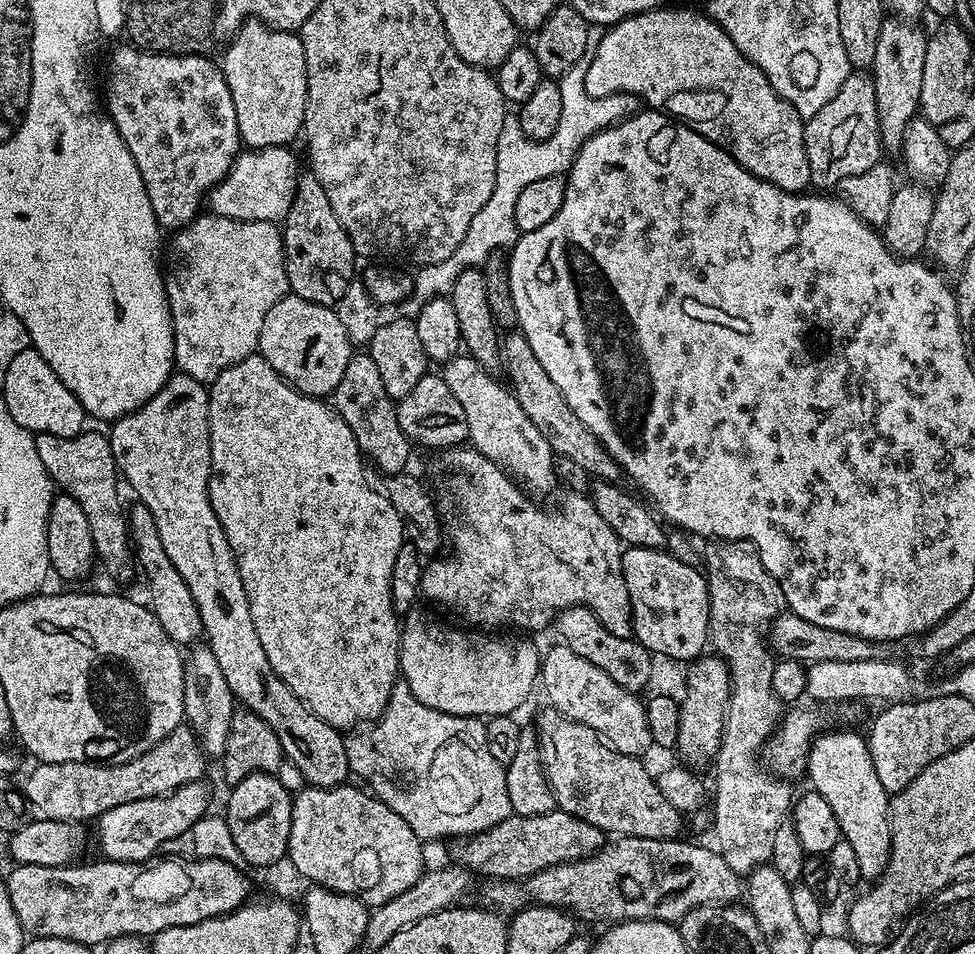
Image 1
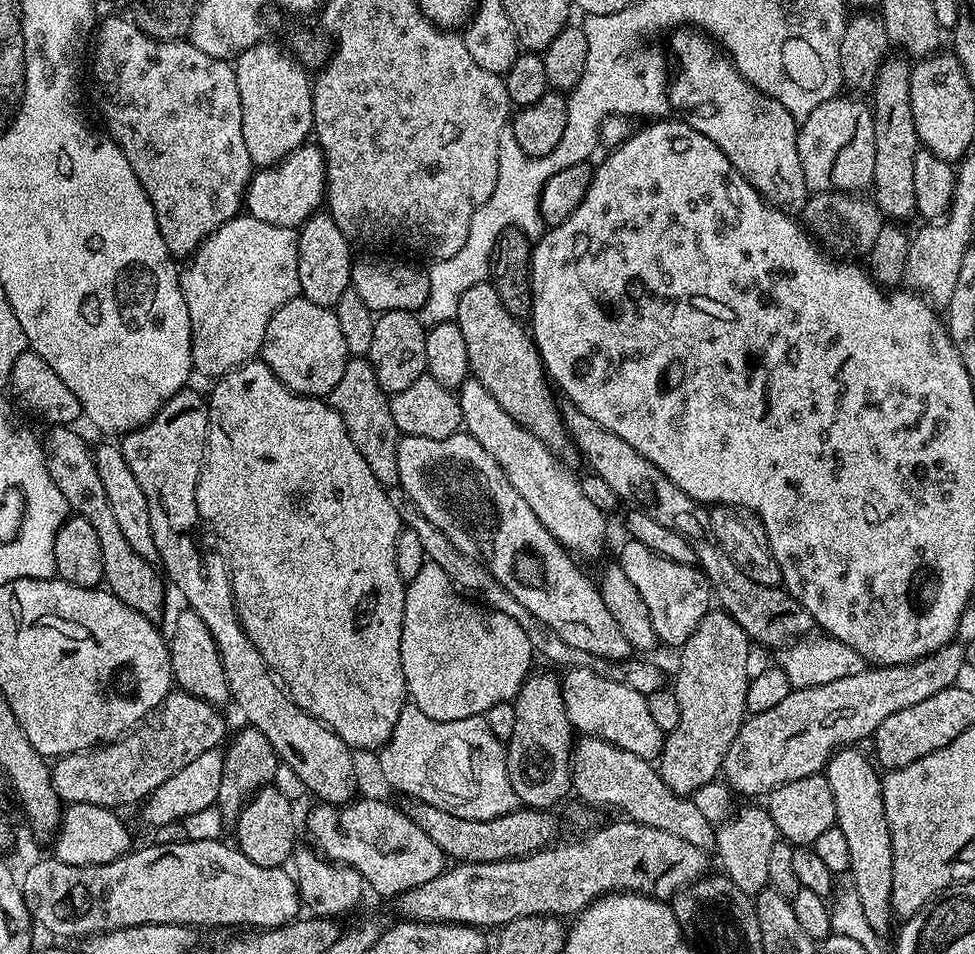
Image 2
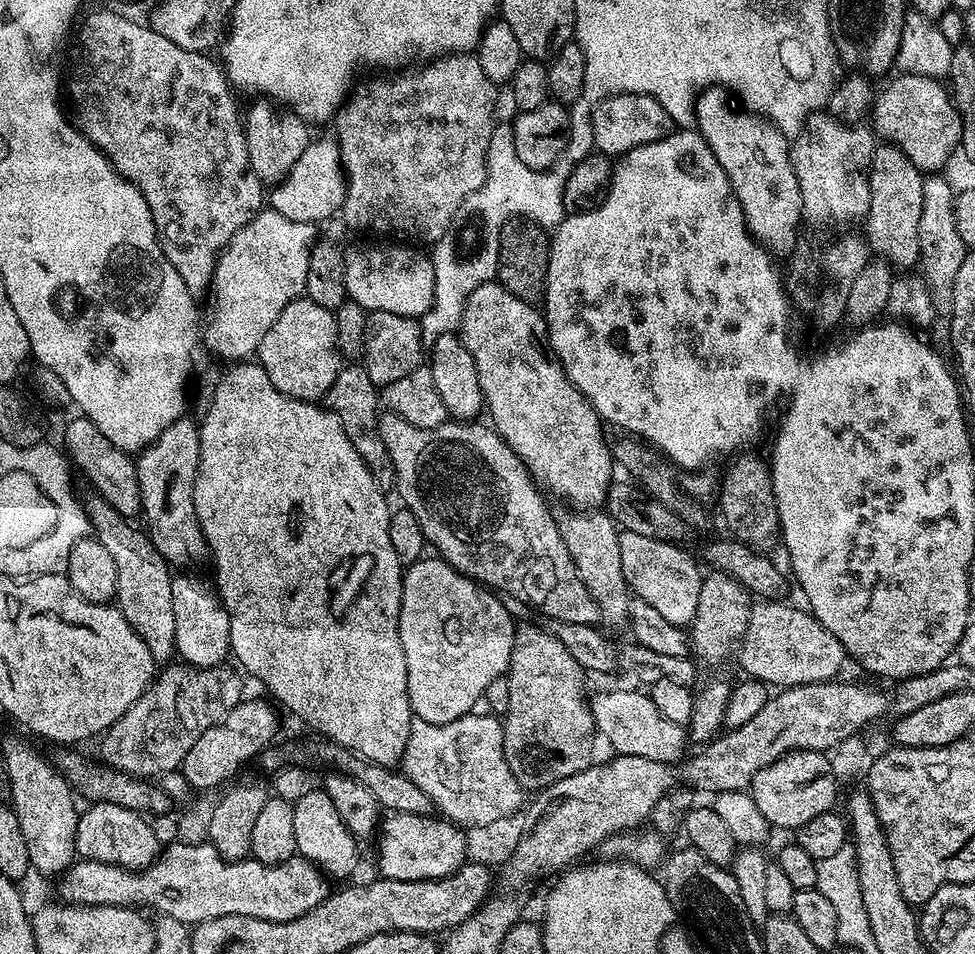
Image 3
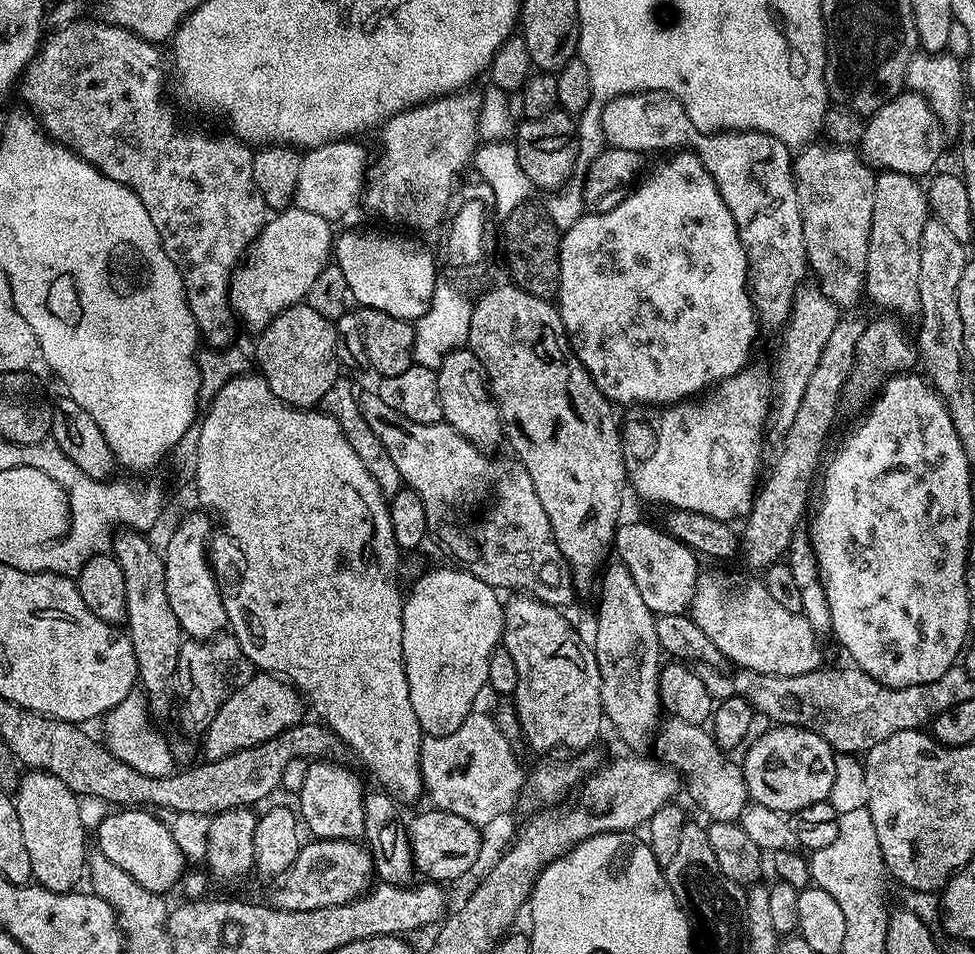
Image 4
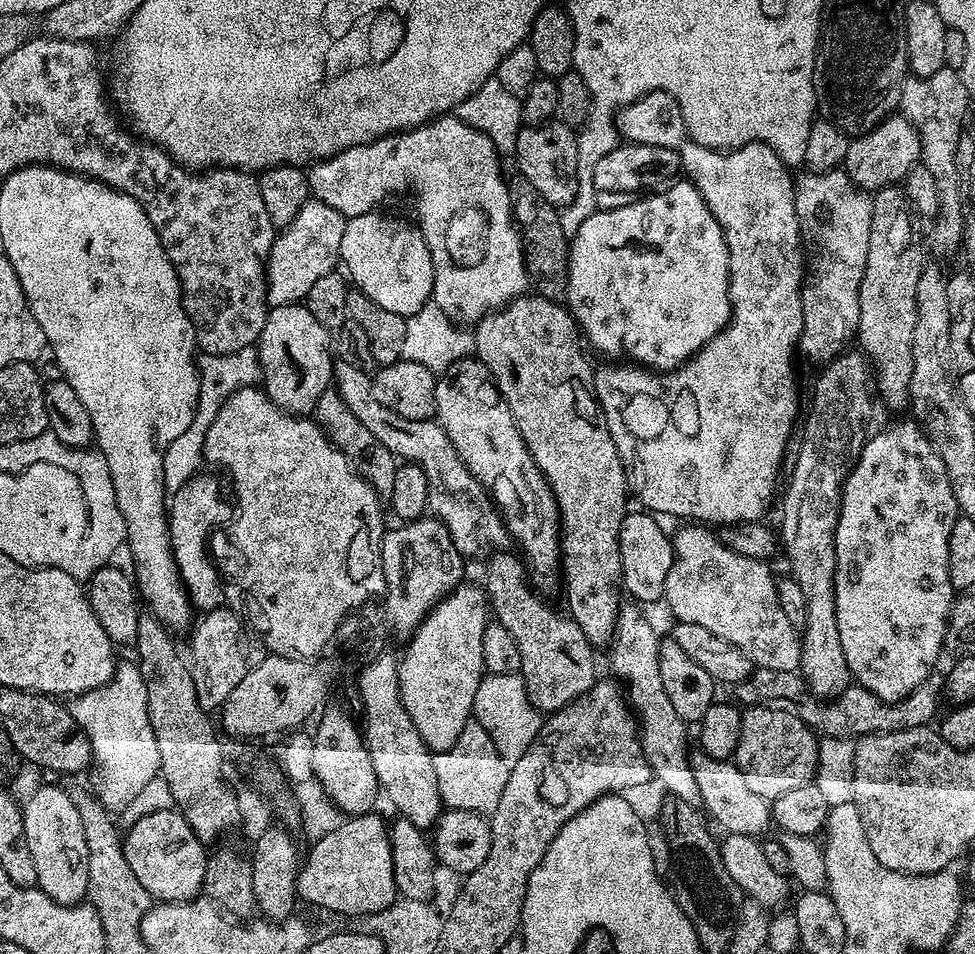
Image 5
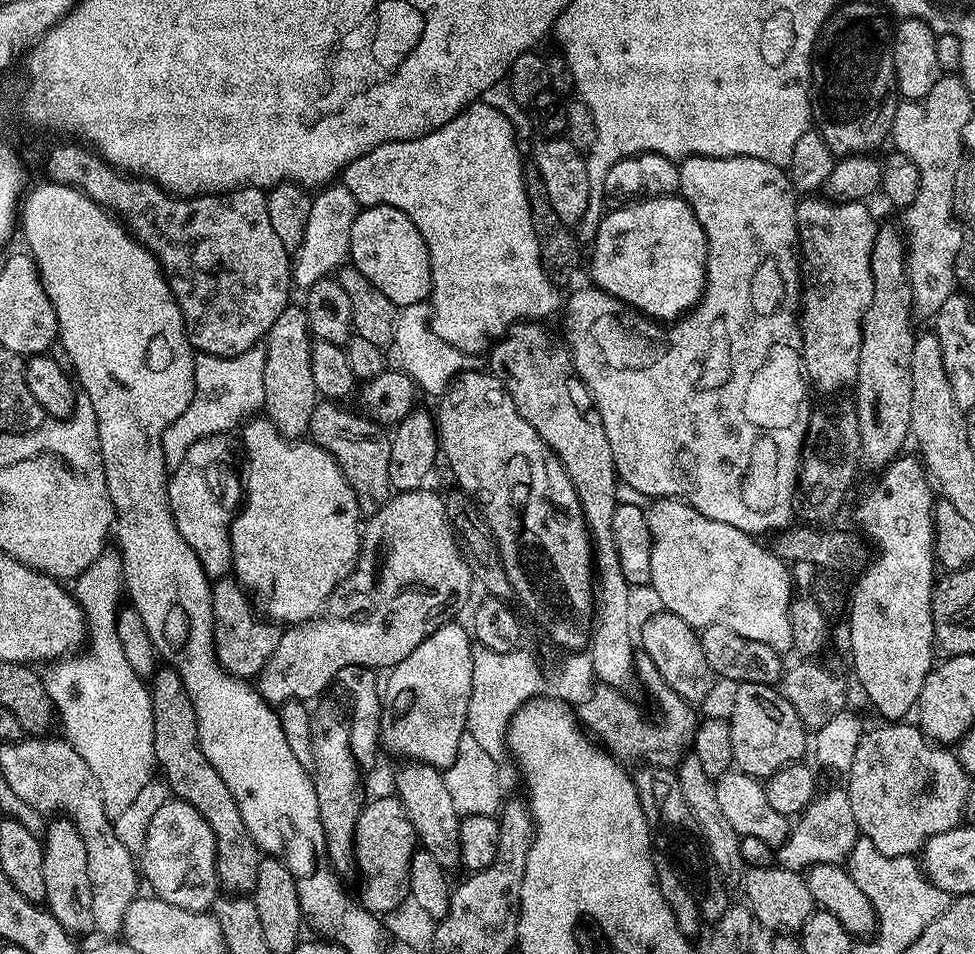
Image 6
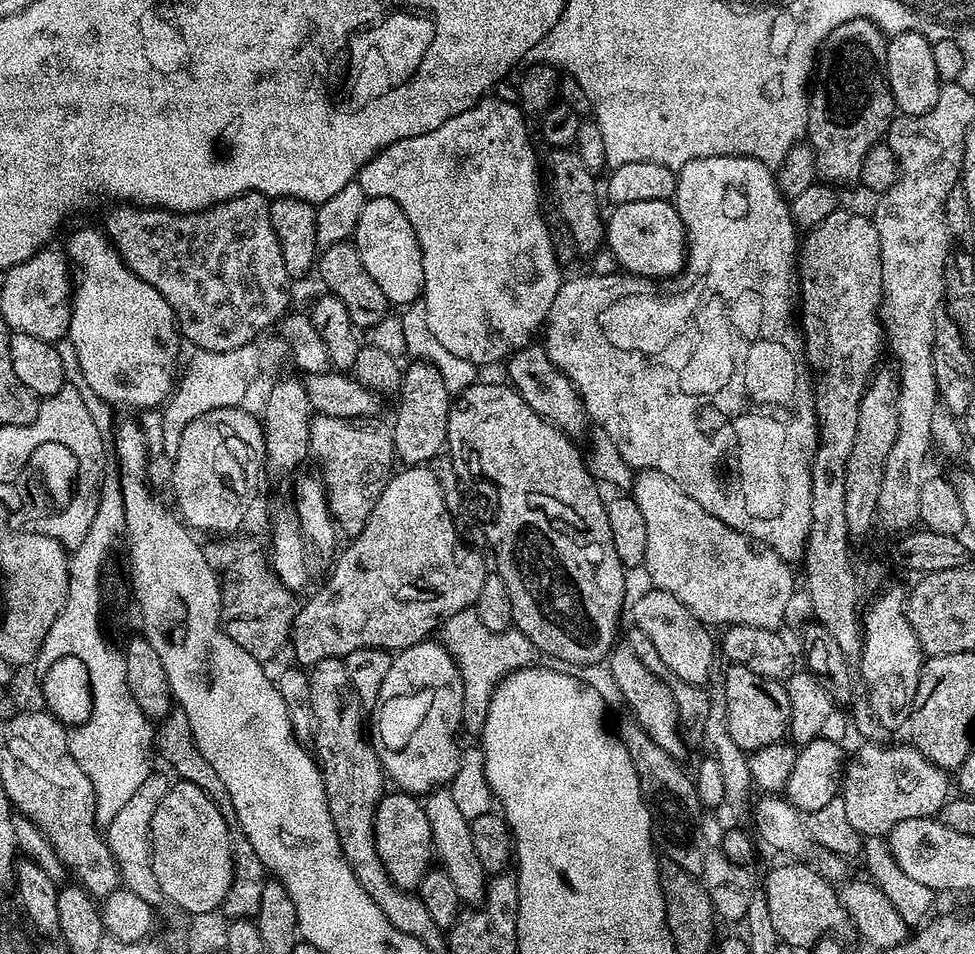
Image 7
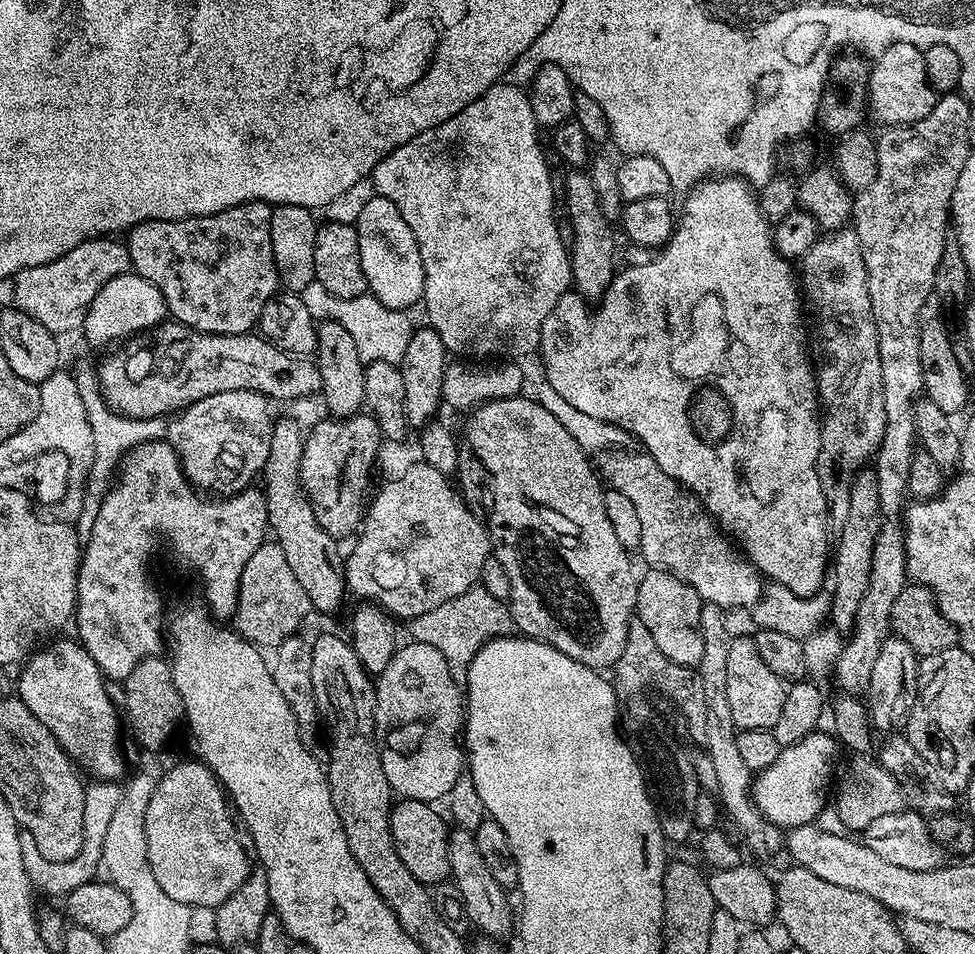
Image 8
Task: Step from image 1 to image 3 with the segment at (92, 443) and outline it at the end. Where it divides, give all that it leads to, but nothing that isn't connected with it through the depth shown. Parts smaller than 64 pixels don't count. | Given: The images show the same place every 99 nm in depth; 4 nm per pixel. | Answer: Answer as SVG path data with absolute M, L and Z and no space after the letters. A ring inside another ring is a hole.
M95 494L83 497L84 513L96 540L106 546L110 558L114 558L118 574L115 603L130 626L146 642L146 650L157 662L168 662L176 656L174 642L174 598L172 597L173 569L162 554L152 545L147 531L135 528L129 517L118 514L106 498Z

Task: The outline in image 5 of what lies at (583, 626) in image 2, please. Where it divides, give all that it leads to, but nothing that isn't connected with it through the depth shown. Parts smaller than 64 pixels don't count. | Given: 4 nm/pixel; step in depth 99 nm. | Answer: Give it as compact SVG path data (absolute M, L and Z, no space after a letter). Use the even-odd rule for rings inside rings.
M337 363L334 368L334 390L340 395L342 402L346 402L346 406L350 406L350 411L361 420L362 426L366 426L366 430L370 430L370 434L374 434L378 443L386 446L386 450L390 450L393 456L401 461L418 465L422 474L426 474L428 479L427 511L435 519L444 523L461 556L465 558L482 556L484 558L495 550L507 549L509 547L507 544L510 544L510 537L499 508L492 503L491 496L480 485L478 478L474 478L474 474L470 474L470 470L464 465L462 458L458 458L458 450L454 450L454 442L450 442L450 438L446 438L446 430L442 430L442 426L435 419L411 420L394 414L394 410L384 408L380 401L377 385L374 383L373 377L371 380L368 375L369 373L365 369L353 364Z

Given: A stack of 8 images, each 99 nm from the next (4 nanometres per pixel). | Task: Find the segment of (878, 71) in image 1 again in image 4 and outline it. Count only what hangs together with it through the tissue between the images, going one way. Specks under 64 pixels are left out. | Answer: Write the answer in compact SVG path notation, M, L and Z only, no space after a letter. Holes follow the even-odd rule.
M886 171L877 175L874 182L874 218L870 218L870 246L866 250L864 292L885 313L895 314L900 318L916 318L920 315L918 273L922 267L922 230L929 218L928 198L917 177Z

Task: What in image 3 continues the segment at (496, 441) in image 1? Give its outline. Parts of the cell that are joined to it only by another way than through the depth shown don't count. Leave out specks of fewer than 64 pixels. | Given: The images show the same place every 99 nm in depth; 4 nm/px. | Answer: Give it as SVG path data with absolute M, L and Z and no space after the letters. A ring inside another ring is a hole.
M603 510L564 511L568 512L555 513L556 525L562 534L562 542L566 542L566 550L570 550L570 558L574 558L578 578L582 578L586 590L590 590L590 598L598 602L601 621L609 620L612 624L623 625L628 619L630 589L626 582L626 574L622 574L617 521L611 520L608 513Z

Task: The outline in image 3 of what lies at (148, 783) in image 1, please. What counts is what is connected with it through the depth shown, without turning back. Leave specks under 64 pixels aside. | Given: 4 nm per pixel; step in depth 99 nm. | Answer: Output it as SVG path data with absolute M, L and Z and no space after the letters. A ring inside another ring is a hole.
M172 662L159 669L158 675L148 685L148 689L114 722L108 727L108 731L99 737L100 756L103 763L118 772L125 772L131 776L141 778L156 778L152 776L167 777L168 773L179 769L180 764L190 754L190 746L210 726L214 726L225 716L232 707L240 703L240 680L228 669L228 666L215 668L193 668L183 662Z

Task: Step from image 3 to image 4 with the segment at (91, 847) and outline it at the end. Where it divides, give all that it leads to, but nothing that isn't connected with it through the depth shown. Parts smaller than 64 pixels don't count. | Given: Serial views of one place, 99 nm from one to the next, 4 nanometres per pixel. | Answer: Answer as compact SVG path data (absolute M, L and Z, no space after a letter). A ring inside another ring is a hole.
M140 806L109 812L112 813L96 828L95 847L98 851L106 854L114 866L126 870L134 882L146 886L146 890L168 894L175 884L177 887L186 875L186 857L174 840L171 827L163 824L156 814Z

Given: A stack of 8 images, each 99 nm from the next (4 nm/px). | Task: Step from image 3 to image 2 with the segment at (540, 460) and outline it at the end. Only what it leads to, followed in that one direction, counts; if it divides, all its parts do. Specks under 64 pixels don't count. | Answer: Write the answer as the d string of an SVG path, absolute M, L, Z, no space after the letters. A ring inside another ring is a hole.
M485 282L470 286L466 294L462 294L462 302L458 302L456 324L462 330L462 338L466 338L466 354L471 375L526 430L530 430L547 448L561 457L573 455L574 445L568 438L564 428L561 409L556 408L556 400L552 397L553 385L544 364L540 361L540 352L532 340L529 329L524 328L519 319L502 306L502 298Z

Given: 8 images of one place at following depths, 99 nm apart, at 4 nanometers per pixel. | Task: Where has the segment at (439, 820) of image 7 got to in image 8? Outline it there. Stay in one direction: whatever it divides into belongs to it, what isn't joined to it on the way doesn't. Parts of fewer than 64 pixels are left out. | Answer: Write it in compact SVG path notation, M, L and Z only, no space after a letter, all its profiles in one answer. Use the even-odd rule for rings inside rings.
M453 827L448 834L448 853L450 854L450 870L452 871L450 880L456 885L458 894L462 894L462 906L464 915L469 925L473 924L480 932L485 932L485 937L496 938L492 936L504 936L508 931L514 928L514 904L508 901L509 893L498 882L494 882L494 874L490 874L490 869L478 851L478 842L473 833L464 828Z

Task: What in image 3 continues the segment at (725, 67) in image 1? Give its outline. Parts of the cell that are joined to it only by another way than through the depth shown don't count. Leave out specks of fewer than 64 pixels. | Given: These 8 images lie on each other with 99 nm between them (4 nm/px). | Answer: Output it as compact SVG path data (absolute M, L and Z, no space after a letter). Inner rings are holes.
M719 86L704 89L696 97L695 127L710 150L714 150L718 166L726 170L749 232L773 257L791 257L801 235L802 209L789 137L782 135L771 120L737 106L734 100L732 105L731 99L729 89Z

